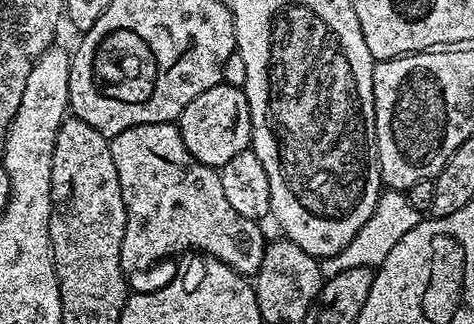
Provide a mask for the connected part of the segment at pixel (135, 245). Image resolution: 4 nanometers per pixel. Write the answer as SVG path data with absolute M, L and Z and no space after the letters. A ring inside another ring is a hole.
M174 122L146 123L145 125L130 127L122 131L121 134L114 136L110 140L110 145L113 153L113 165L117 165L117 181L121 181L121 197L125 201L125 213L127 214L125 237L121 241L121 265L124 272L143 271L146 267L153 266L158 259L163 259L166 255L179 255L182 251L212 255L217 261L229 265L229 269L233 269L238 275L244 277L254 277L259 272L261 269L261 257L265 255L265 238L263 239L263 231L259 228L262 226L256 220L249 217L241 217L241 213L237 213L237 209L233 209L233 205L229 205L229 201L225 197L225 188L221 186L221 177L218 170L205 165L201 161L197 161L193 157L193 153L189 153L189 149L185 149L185 141L181 141L181 133Z

